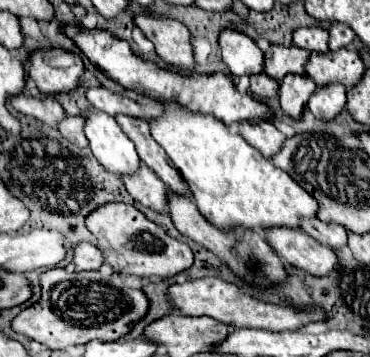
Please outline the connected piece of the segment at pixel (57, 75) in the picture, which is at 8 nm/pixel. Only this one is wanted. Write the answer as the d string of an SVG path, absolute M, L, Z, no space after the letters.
M49 48L33 50L25 70L43 94L57 94L75 88L85 66L79 54L67 52L63 48Z

